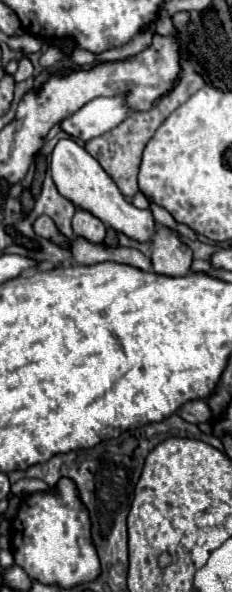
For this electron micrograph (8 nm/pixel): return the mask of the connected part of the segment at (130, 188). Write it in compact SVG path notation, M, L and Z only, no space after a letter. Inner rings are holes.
M188 73L188 75L182 75L178 79L178 85L174 85L174 89L170 93L166 93L164 97L160 97L152 109L148 111L136 111L132 113L124 123L120 123L116 129L100 135L100 137L94 137L86 143L86 151L98 159L98 163L104 167L104 171L114 179L114 183L118 185L118 189L122 191L124 197L132 197L136 195L140 189L138 189L138 167L140 167L140 159L142 159L142 151L146 147L146 143L152 139L154 131L166 121L166 117L176 109L180 107L194 91L198 91L200 87L204 85L202 77L198 73Z

